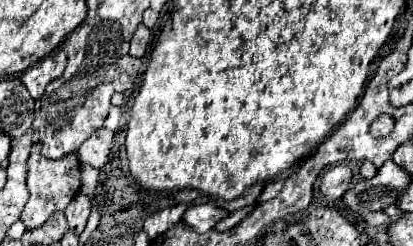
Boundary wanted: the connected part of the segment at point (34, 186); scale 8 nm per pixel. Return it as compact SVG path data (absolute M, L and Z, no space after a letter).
M40 143L36 144L33 153L27 159L27 189L29 189L31 197L29 197L23 213L21 213L21 221L29 229L39 227L43 221L47 221L51 217L51 213L63 211L71 203L71 199L79 193L79 187L81 187L77 157L71 153L71 155L65 155L65 157L57 159L57 161L45 159L41 155L40 146Z

